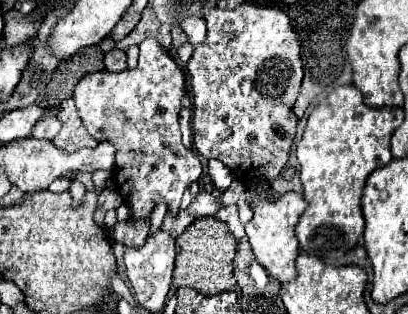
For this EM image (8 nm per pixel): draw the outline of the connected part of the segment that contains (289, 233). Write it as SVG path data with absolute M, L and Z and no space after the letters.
M247 190L245 202L253 210L253 218L245 226L245 230L247 230L247 238L251 242L251 248L253 248L257 262L279 282L293 280L297 276L295 258L299 254L299 242L295 236L295 226L297 226L299 216L307 208L303 194L287 192L279 198L271 198L265 190Z

